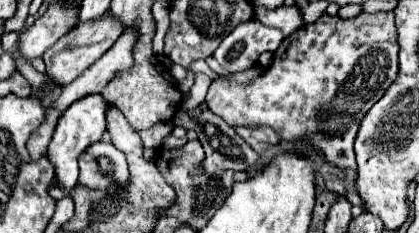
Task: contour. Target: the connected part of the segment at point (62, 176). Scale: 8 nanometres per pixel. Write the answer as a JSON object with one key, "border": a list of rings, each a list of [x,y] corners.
{"border":[[[87,94],[79,100],[75,100],[57,120],[51,144],[49,144],[49,160],[55,162],[55,176],[57,180],[65,186],[65,188],[73,188],[77,184],[77,160],[83,154],[83,150],[87,150],[91,144],[99,142],[103,132],[107,132],[107,110],[111,108],[111,104],[107,102],[107,98],[103,98],[103,94]]]}

